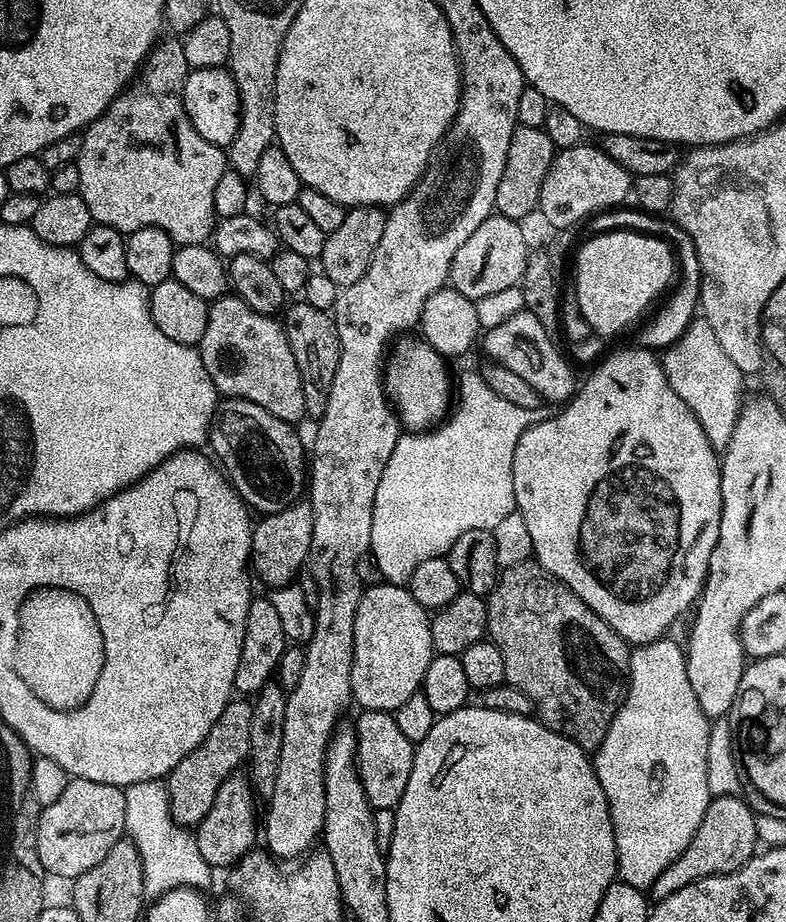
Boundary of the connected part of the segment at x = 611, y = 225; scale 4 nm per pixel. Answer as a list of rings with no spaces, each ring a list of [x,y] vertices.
[[[624,210],[597,212],[591,217],[590,224],[593,224],[596,227],[593,229],[596,230],[635,230],[645,234],[651,234],[667,240],[669,245],[674,246],[674,256],[678,261],[678,279],[675,281],[671,291],[667,293],[663,303],[643,321],[643,324],[645,323],[644,340],[642,340],[643,347],[649,350],[663,350],[670,347],[682,335],[686,330],[686,326],[690,326],[692,320],[697,319],[700,306],[698,250],[694,250],[694,242],[690,242],[690,234],[686,234],[686,230],[682,230],[671,219],[661,218],[659,215],[649,214],[643,210],[635,210],[636,212],[620,211]]]

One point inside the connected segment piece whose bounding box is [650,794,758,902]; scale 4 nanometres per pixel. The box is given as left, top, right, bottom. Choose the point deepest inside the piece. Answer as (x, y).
(726, 839)

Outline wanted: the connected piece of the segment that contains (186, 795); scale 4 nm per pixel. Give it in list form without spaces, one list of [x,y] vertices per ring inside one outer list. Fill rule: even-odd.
[[[244,698],[233,699],[228,708],[222,710],[218,722],[210,726],[210,734],[206,734],[200,745],[190,750],[190,754],[186,754],[186,758],[182,758],[182,762],[178,762],[178,766],[168,772],[166,783],[170,794],[170,814],[174,822],[192,830],[202,822],[202,818],[206,818],[206,814],[210,814],[210,806],[214,806],[218,786],[230,779],[239,769],[236,767],[240,763],[243,765],[248,759],[251,717],[251,703]]]

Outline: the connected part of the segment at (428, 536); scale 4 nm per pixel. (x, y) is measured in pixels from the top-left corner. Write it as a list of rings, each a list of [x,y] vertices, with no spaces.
[[[473,370],[473,372],[462,373],[460,380],[458,376],[458,399],[447,419],[422,432],[409,431],[407,434],[401,434],[394,446],[394,454],[390,454],[390,462],[386,462],[386,470],[382,470],[382,482],[378,482],[378,494],[374,494],[374,522],[370,526],[370,555],[375,560],[381,577],[387,583],[407,585],[414,570],[418,566],[422,566],[422,562],[435,556],[444,556],[448,548],[454,546],[454,542],[458,538],[462,538],[462,534],[466,534],[466,530],[482,530],[483,528],[496,530],[496,527],[508,515],[513,515],[516,512],[514,470],[512,469],[514,450],[518,447],[518,438],[522,438],[524,431],[533,422],[533,413],[522,410],[522,406],[513,406],[512,403],[506,402],[506,398],[494,394],[494,390],[490,390],[490,386],[486,386],[486,382],[480,377],[479,371]]]

